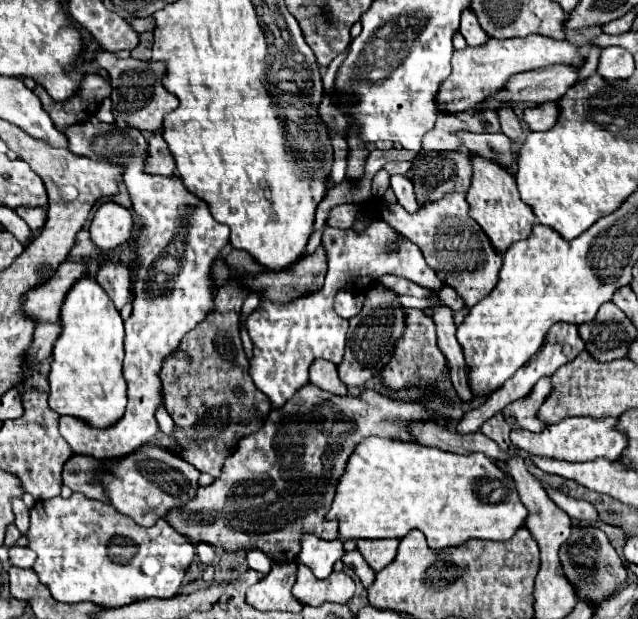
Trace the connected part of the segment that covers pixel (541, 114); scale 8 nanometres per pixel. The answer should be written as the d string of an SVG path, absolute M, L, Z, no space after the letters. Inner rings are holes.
M542 103L538 107L530 107L524 111L524 121L528 123L530 131L546 131L556 125L560 115L558 103Z

